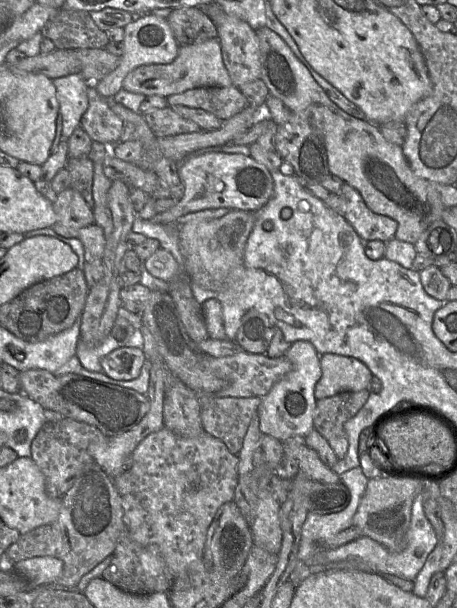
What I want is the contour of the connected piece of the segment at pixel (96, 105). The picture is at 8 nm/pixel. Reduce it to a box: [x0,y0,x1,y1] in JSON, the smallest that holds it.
[80,84,124,146]

